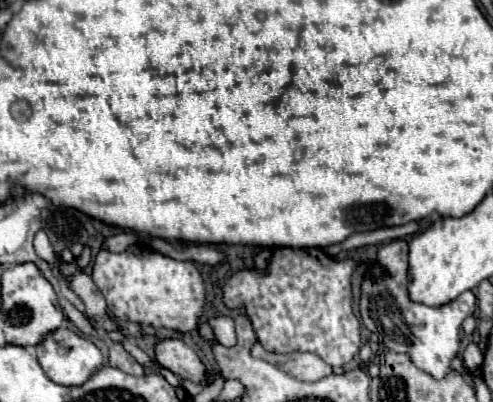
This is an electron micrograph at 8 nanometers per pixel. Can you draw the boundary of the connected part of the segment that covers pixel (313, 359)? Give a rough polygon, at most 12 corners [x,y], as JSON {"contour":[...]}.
{"contour":[[254,344],[252,356],[296,380],[316,382],[332,366],[316,354],[272,354]]}

